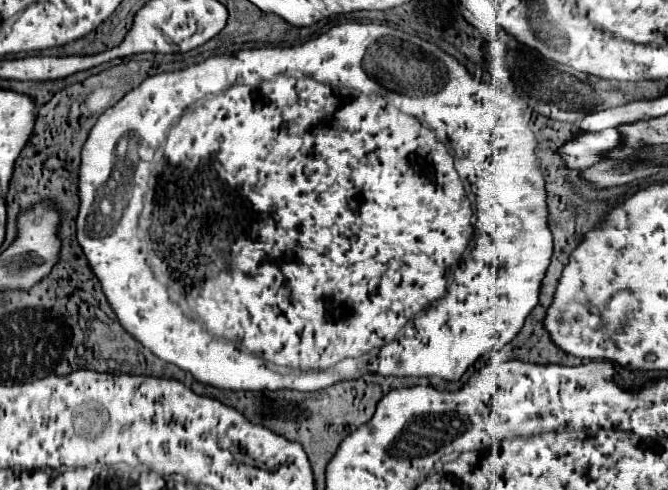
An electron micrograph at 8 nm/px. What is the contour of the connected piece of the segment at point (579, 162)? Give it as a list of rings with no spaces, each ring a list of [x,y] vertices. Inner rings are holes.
[[[607,128],[603,132],[577,132],[563,146],[557,148],[567,170],[585,170],[587,166],[601,162],[603,152],[617,148],[621,136],[615,128]]]

